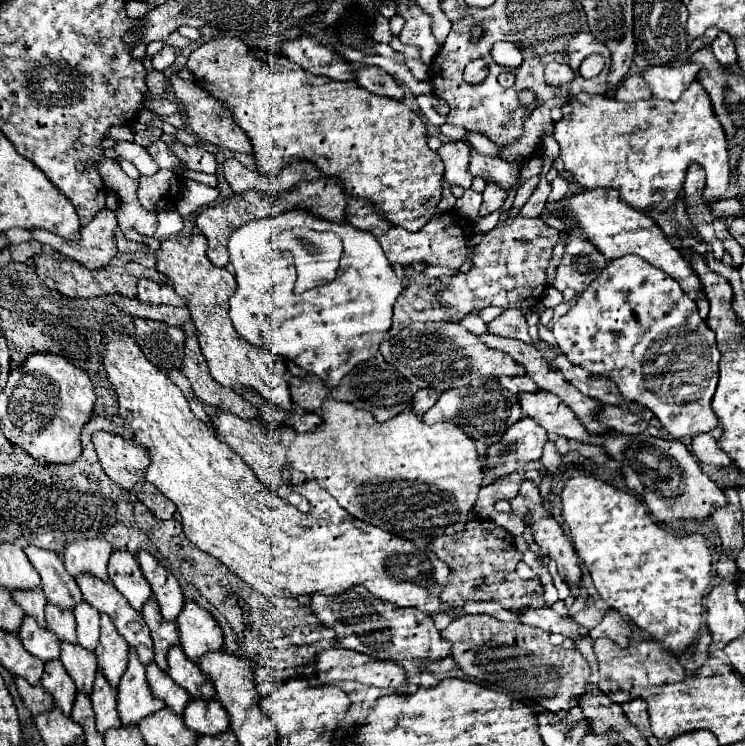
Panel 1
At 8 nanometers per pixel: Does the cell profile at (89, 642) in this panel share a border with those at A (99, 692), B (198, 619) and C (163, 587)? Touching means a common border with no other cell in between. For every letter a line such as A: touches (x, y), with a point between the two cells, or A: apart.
A: apart
B: apart
C: apart

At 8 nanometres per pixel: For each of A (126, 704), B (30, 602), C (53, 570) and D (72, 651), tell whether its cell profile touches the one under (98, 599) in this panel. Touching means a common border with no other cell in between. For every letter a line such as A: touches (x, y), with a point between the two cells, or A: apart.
A: touches (137, 655)
B: apart
C: touches (79, 589)
D: apart

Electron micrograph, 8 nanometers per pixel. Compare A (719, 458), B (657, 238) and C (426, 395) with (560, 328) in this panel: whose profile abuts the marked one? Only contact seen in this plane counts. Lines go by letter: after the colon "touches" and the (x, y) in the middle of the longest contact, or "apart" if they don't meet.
A: touches (706, 432)
B: touches (659, 269)
C: apart

